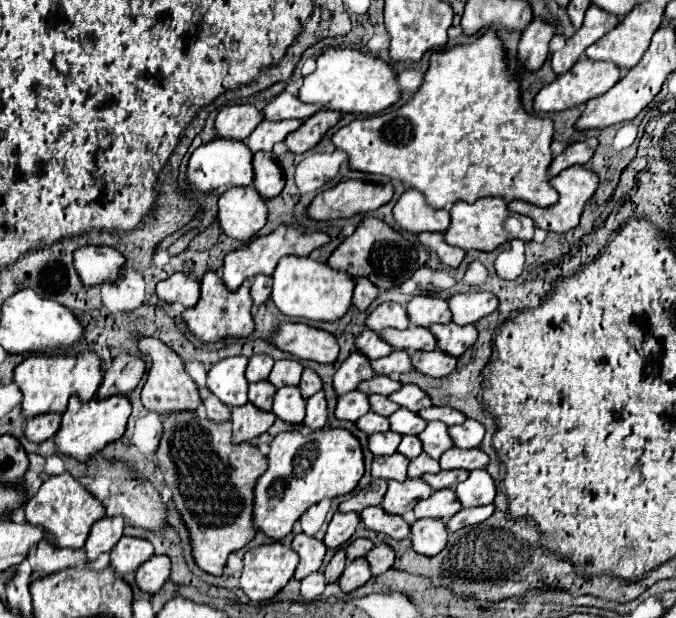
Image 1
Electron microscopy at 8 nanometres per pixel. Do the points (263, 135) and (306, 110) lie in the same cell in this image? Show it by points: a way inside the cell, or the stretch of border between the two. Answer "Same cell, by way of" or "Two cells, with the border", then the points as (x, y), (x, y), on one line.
Two cells, with the border (264, 120), (280, 121), (287, 119), (298, 119), (301, 121)

